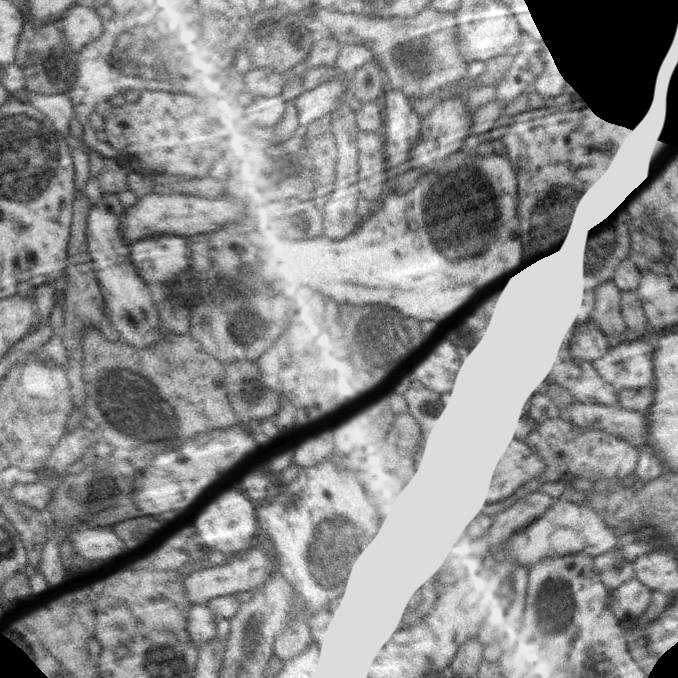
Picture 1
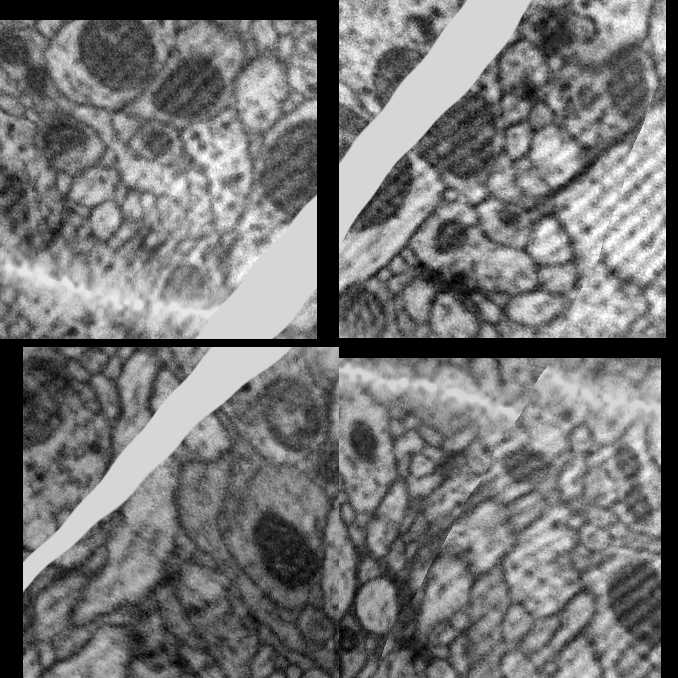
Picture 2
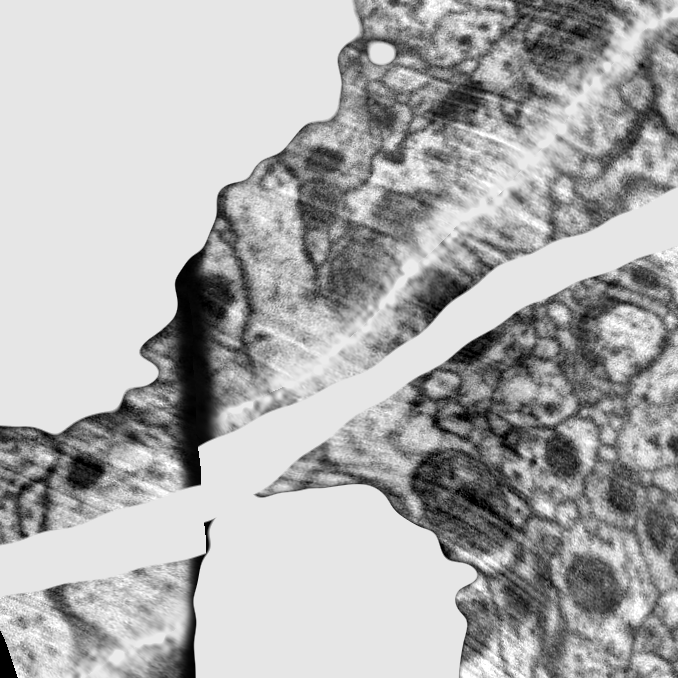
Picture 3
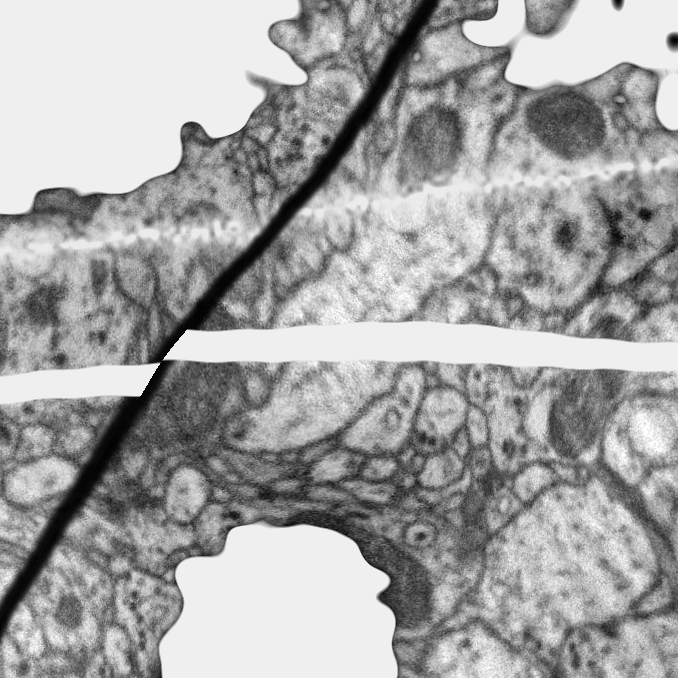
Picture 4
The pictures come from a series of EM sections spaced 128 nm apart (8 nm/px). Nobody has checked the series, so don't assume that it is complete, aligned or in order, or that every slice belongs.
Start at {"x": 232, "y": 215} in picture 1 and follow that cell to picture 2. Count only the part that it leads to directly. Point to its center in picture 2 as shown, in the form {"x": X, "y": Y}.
{"x": 137, "y": 556}

